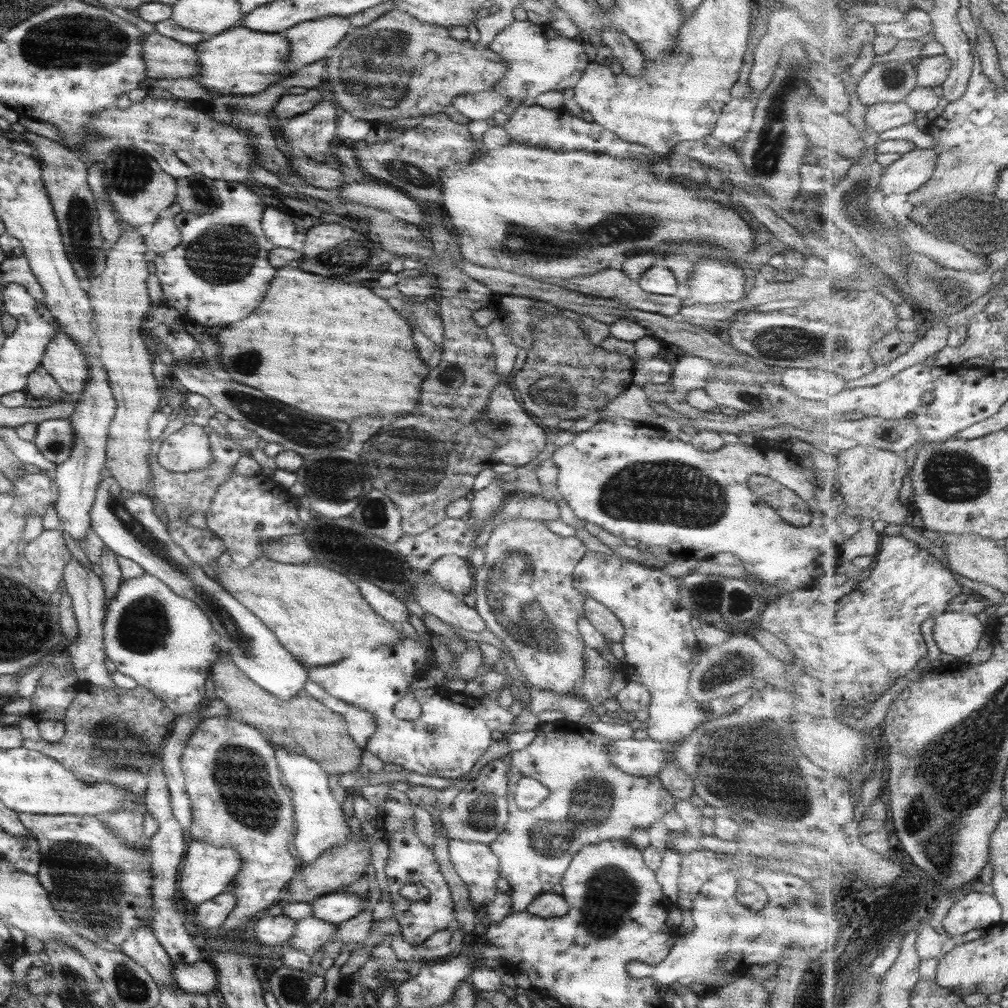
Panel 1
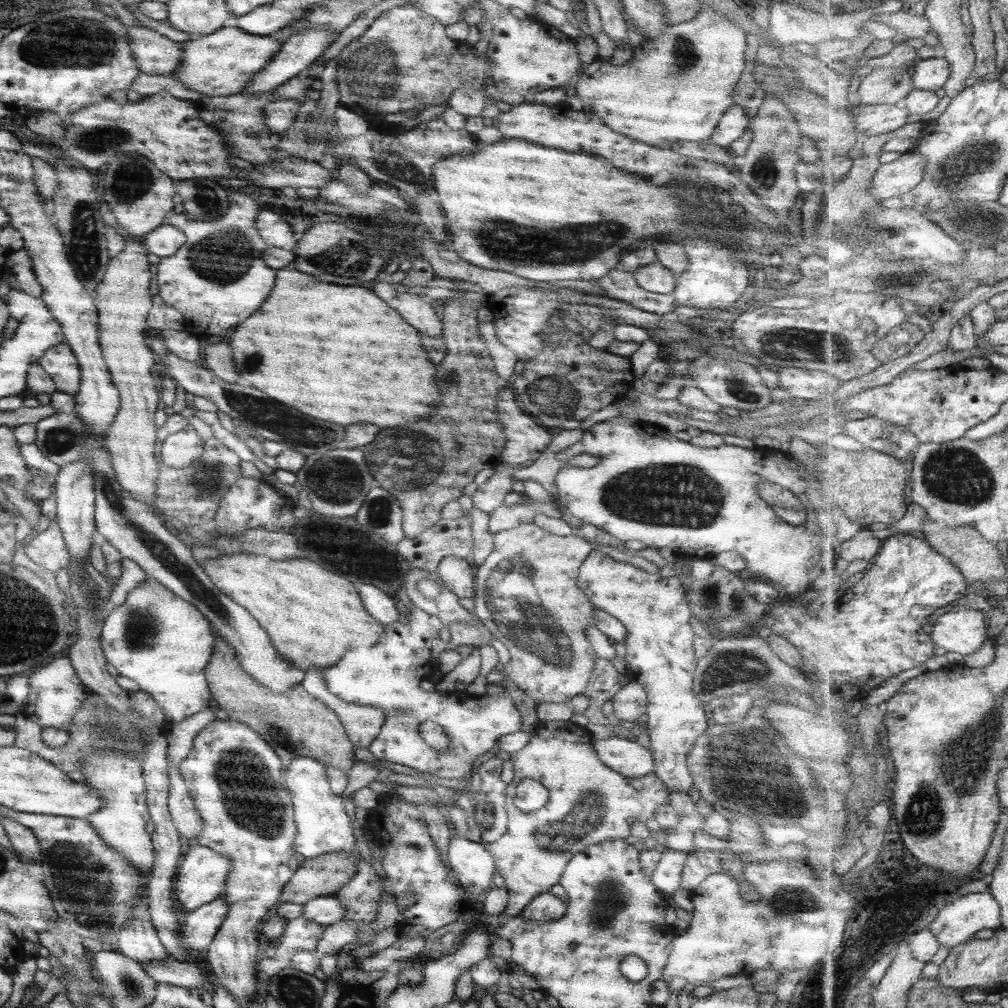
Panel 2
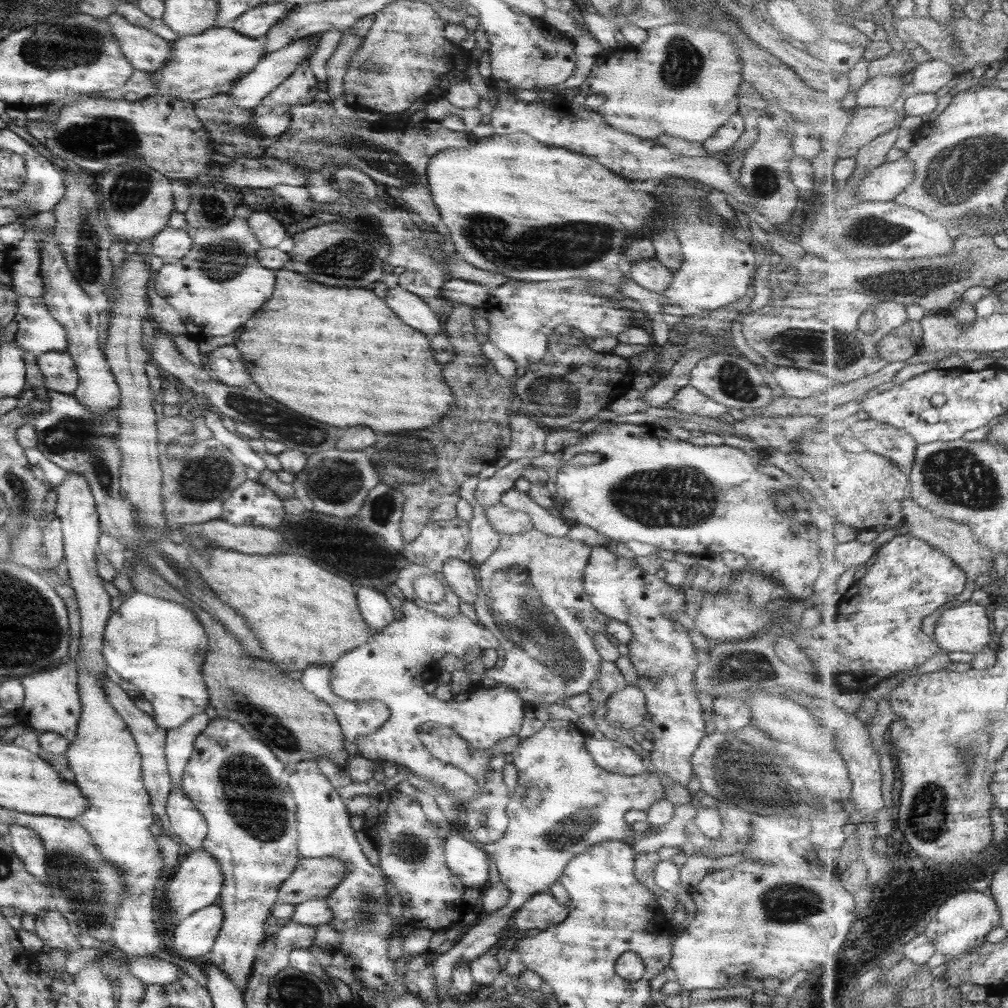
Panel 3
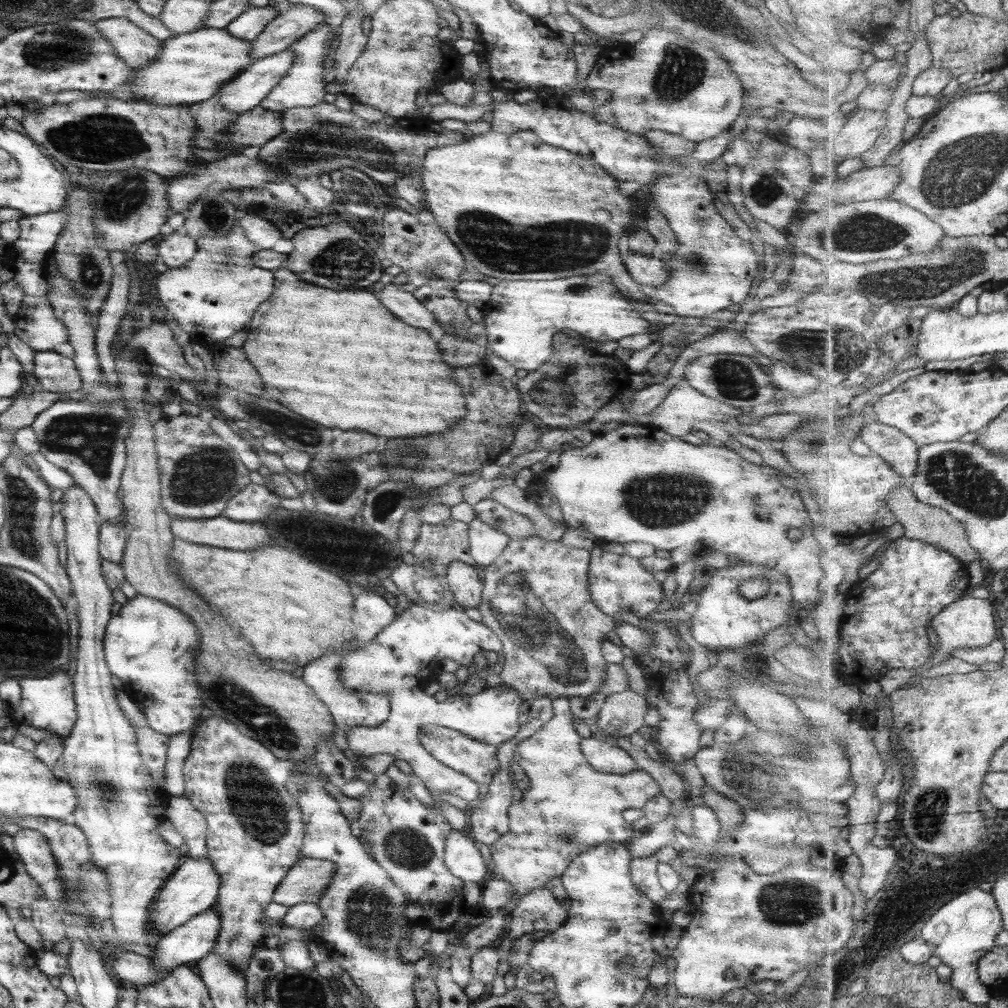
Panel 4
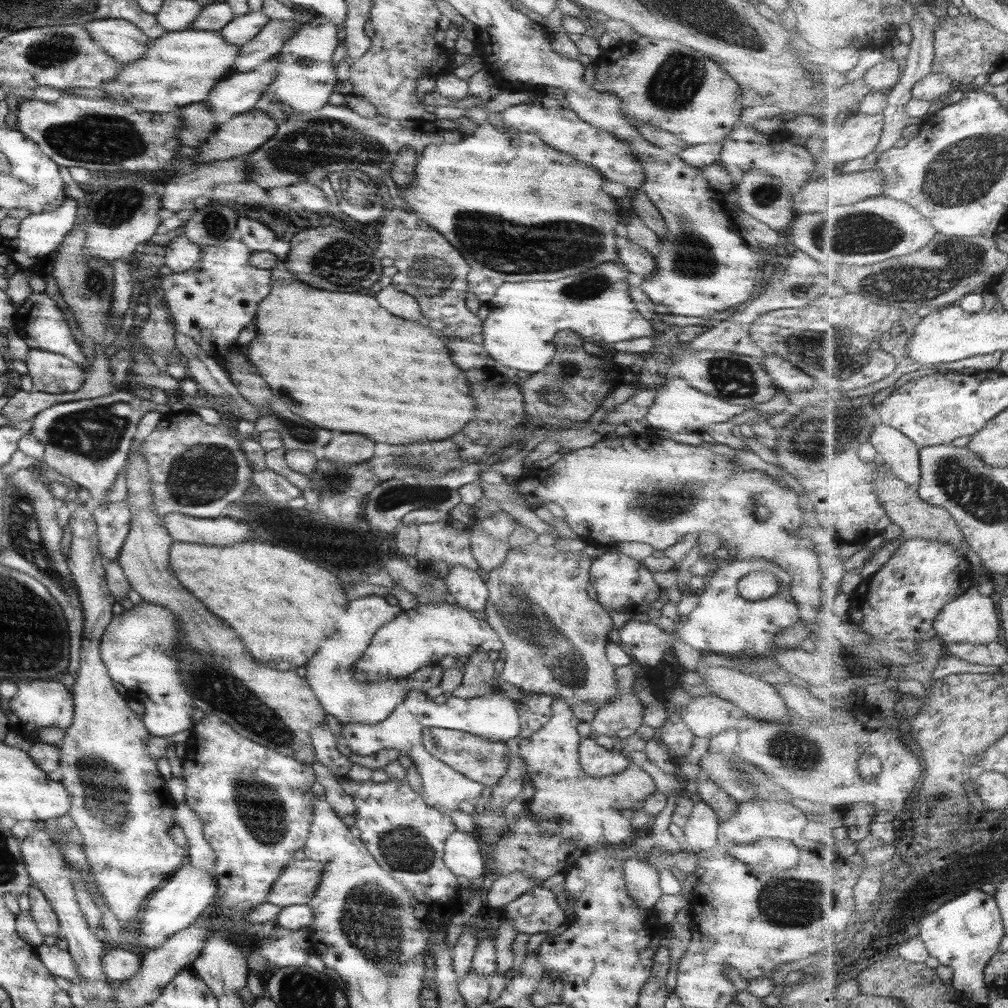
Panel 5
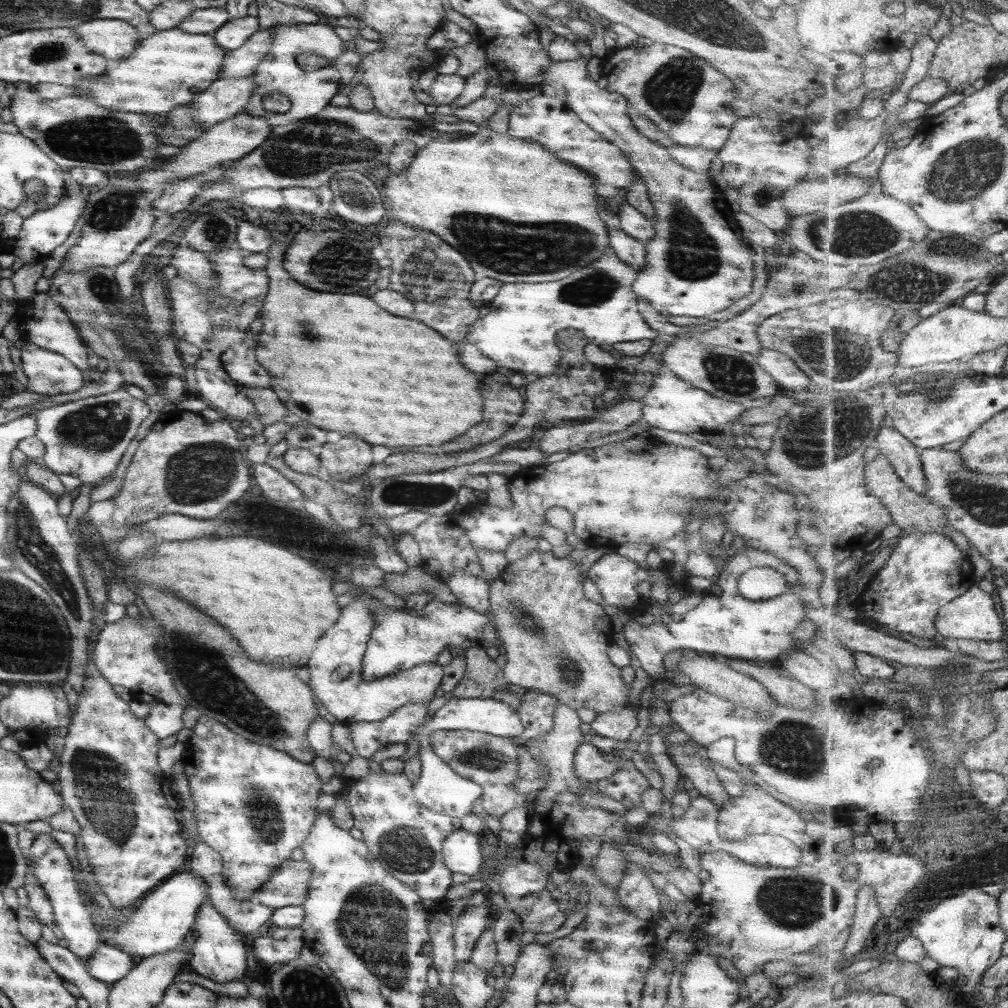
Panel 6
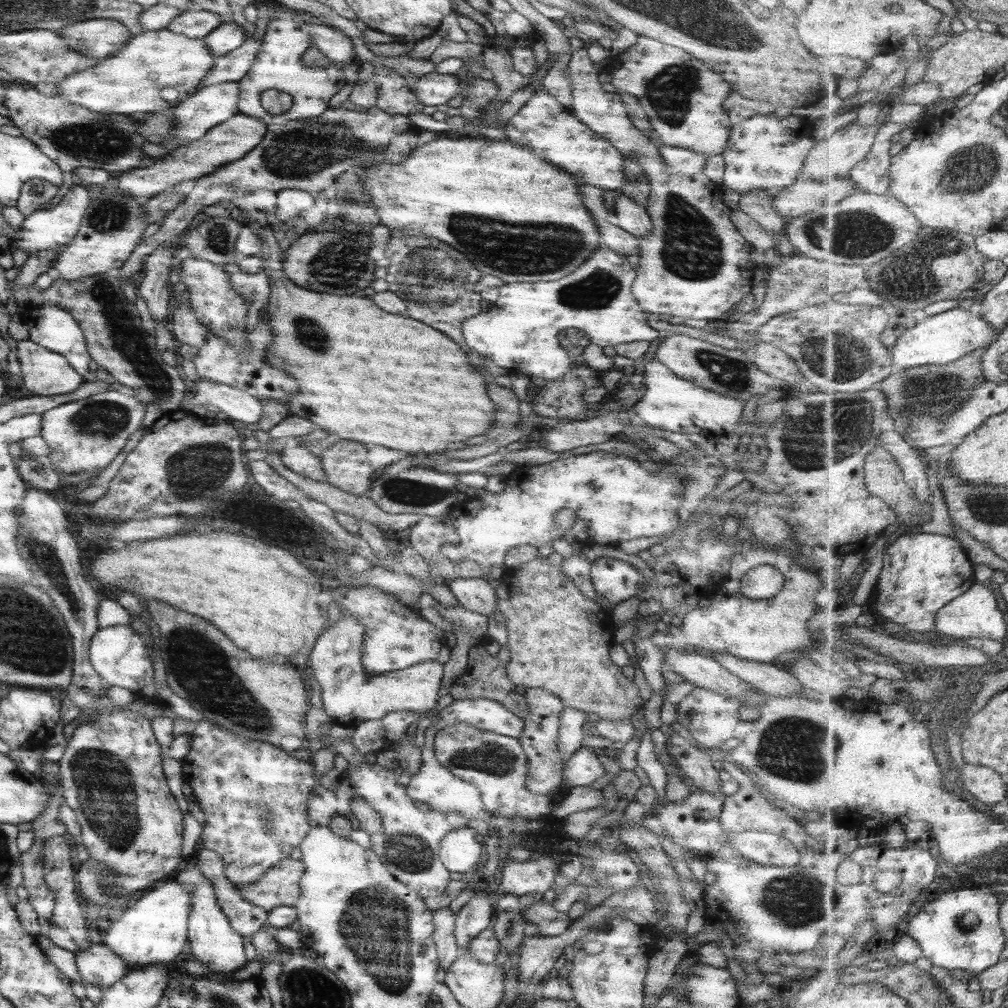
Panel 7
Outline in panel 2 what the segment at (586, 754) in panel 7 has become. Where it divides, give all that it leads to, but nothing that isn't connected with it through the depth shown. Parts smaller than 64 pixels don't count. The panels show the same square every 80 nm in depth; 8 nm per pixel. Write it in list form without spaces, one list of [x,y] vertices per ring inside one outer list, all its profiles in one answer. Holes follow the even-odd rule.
[[[593,739],[592,747],[597,758],[621,776],[639,778],[652,773],[654,762],[650,750],[639,745],[634,739]]]

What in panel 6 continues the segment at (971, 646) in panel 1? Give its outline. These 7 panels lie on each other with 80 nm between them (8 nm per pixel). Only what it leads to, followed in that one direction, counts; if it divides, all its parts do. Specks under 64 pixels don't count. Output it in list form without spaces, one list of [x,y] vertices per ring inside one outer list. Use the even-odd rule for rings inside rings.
[[[977,582],[963,596],[952,600],[943,609],[940,609],[936,619],[936,628],[938,629],[939,639],[957,638],[985,640],[987,642],[1001,640],[1006,631],[1005,622],[1001,620],[1001,614],[995,608],[993,596],[991,596],[991,593],[981,590]]]

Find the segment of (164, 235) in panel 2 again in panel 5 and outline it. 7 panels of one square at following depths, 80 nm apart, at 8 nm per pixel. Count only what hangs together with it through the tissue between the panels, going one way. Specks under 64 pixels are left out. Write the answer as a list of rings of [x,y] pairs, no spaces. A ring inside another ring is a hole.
[[[183,236],[173,237],[164,246],[162,262],[172,273],[184,273],[194,269],[200,257],[200,246]]]

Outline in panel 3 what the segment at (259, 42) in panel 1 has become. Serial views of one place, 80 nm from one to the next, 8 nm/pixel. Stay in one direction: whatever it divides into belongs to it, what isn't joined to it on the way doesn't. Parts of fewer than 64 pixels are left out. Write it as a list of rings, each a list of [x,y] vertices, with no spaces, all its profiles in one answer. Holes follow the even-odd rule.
[[[213,27],[199,34],[177,37],[171,42],[168,61],[161,70],[149,73],[157,84],[157,93],[169,95],[182,101],[196,100],[220,94],[227,94],[237,79],[248,72],[265,54],[258,39],[249,38],[230,28]]]

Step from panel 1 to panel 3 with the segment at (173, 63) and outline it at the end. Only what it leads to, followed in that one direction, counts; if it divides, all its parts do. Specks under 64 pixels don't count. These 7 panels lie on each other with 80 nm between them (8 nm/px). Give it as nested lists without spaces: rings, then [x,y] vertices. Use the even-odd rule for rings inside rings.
[[[111,13],[104,19],[126,61],[135,70],[149,74],[168,61],[172,49],[169,41],[140,26],[133,26],[120,14]]]

